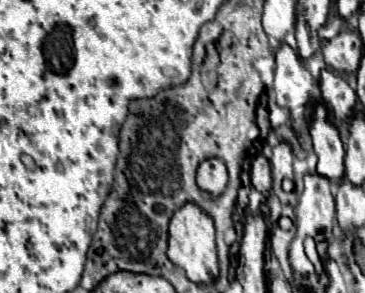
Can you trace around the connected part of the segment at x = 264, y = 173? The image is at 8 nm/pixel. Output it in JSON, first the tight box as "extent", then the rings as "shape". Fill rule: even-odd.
{"extent":[252,155,272,199],"shape":[[[256,155],[252,161],[252,185],[256,191],[260,191],[266,199],[270,197],[272,189],[272,173],[270,173],[270,163],[264,155]]]}

